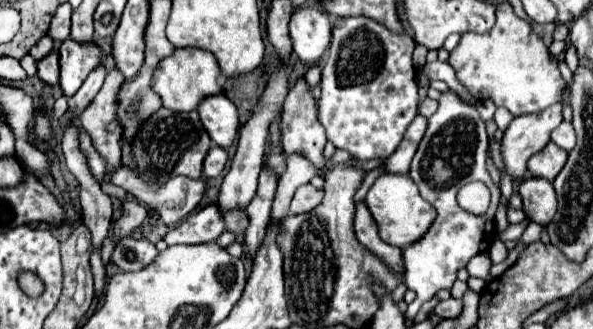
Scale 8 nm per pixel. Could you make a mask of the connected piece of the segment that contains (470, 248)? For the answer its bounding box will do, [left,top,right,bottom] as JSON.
[403,91,501,301]

